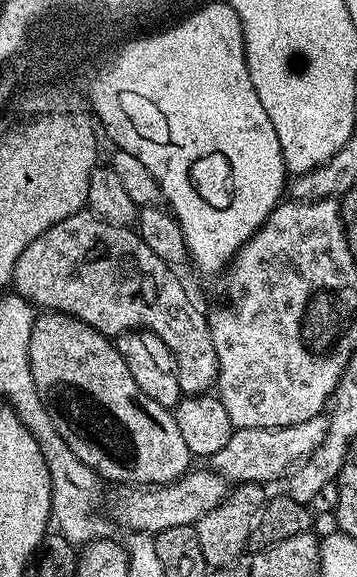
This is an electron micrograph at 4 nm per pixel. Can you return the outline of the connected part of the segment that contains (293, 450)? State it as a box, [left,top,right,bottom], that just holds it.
[210,414,330,485]

